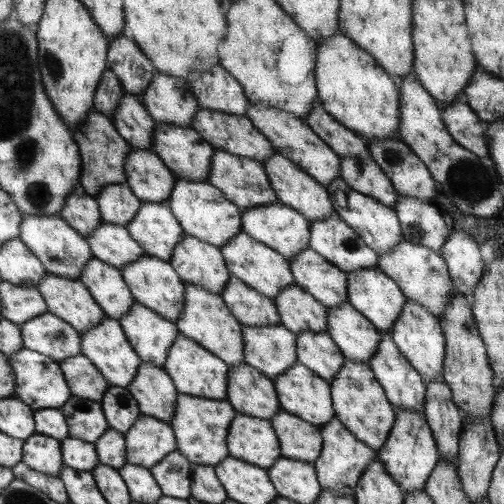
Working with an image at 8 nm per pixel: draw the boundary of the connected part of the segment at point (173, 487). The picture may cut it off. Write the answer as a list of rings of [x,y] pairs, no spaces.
[[[174,450],[148,471],[163,496],[185,500],[190,497],[190,467],[191,463],[179,451]]]

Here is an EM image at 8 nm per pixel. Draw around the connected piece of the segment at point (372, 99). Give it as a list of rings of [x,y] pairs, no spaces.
[[[334,34],[316,44],[313,76],[316,104],[333,120],[362,139],[385,140],[398,136],[399,93],[396,80],[375,63],[375,60],[346,36]]]

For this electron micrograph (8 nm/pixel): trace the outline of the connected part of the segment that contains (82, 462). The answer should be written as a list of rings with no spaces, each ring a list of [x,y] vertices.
[[[67,437],[60,441],[62,463],[73,470],[92,472],[98,465],[94,443]]]

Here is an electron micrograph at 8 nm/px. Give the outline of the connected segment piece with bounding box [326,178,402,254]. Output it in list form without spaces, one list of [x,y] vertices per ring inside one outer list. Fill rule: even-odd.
[[[341,178],[335,179],[335,181],[326,188],[326,192],[329,193],[336,215],[355,232],[365,243],[365,246],[368,246],[375,254],[385,254],[392,248],[398,246],[402,241],[400,224],[393,209],[379,204],[376,199],[353,191],[343,183]]]

